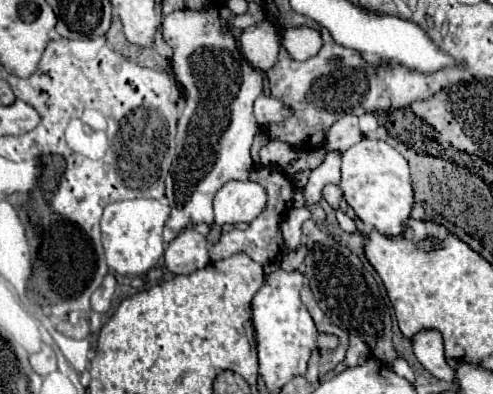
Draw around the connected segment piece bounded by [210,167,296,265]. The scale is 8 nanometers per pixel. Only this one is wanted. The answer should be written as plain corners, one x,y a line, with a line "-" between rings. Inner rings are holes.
254,167
250,177
250,181
256,181
258,185
262,185
266,189
266,195
268,195
268,203
264,207
264,211
250,223
250,227
246,231
240,231
240,229
232,229
230,233
224,233
222,239
210,247
210,259
212,261
220,261
220,259
228,259
236,253
246,253
248,257
252,257
256,263
264,265
264,263
274,263
274,261
280,261
288,249
284,245
284,237
282,237
282,231
280,231
280,223
284,221
286,213
292,209
292,197
296,193
296,187
294,187
294,181
278,167

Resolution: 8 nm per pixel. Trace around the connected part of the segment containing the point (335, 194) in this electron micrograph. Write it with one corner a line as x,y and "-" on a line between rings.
326,185
324,191
322,191
322,197
328,201
328,205
332,209
338,209
340,207
340,199
342,199
342,191
338,185

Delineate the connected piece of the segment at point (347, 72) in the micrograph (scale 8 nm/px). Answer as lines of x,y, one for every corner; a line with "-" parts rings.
320,29
320,35
322,49
314,57
306,61
294,61
288,51
280,47
278,63
266,73
272,97
284,101
284,105
292,109
292,117
288,117
288,121
282,121
280,125
268,125
268,133
270,137
286,141
296,149
312,149
322,145
328,129
356,105
370,109
372,113
386,115
392,109
408,107
414,101
426,101
440,89
446,89
448,85
460,81
462,77
460,67
450,67
434,75
414,73
400,65
374,69
364,63
360,53
336,45
326,29

